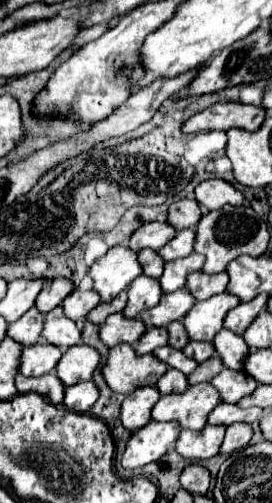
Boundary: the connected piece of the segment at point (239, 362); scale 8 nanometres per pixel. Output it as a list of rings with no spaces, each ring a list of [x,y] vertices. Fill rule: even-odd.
[[[223,328],[215,338],[213,338],[213,344],[215,344],[215,350],[221,354],[221,360],[227,368],[233,368],[233,370],[241,370],[243,368],[243,362],[249,354],[247,350],[247,342],[243,342],[243,336]]]

